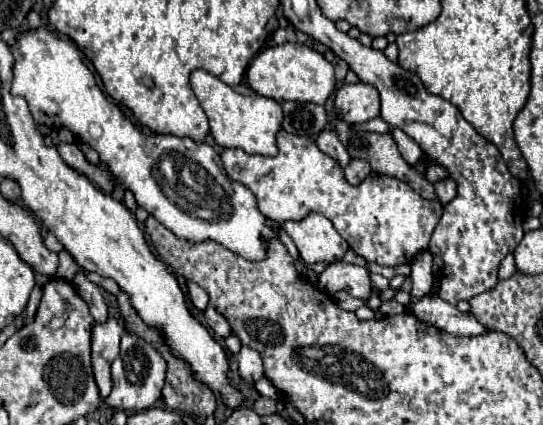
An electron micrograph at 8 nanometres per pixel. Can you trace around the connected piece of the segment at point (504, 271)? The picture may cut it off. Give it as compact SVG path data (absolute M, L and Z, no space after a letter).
M508 254L508 256L500 262L500 268L498 268L498 280L506 280L506 278L510 278L514 272L516 272L514 256L512 256L512 254Z

